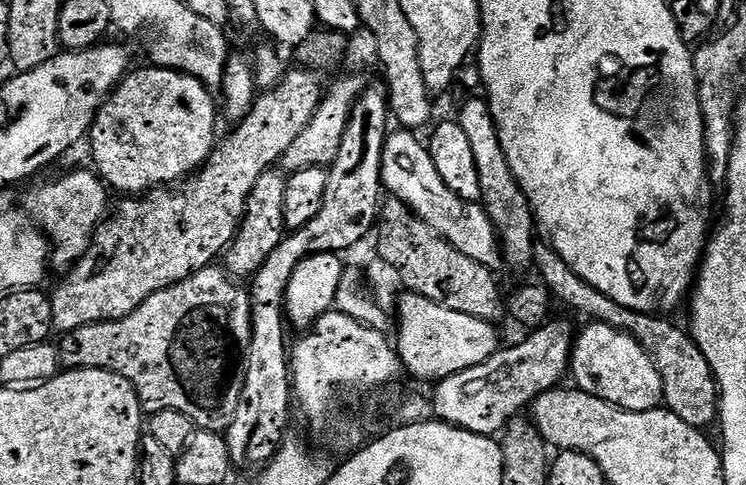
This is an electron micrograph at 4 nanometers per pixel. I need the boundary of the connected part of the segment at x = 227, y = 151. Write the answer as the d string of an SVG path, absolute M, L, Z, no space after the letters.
M312 70L299 71L289 71L276 87L257 95L256 105L248 117L239 121L233 127L236 129L213 148L208 161L183 181L184 192L172 192L176 190L161 186L143 198L121 199L124 201L111 209L110 218L103 219L97 225L84 256L71 266L67 273L69 276L56 289L51 289L52 327L57 333L73 332L82 326L126 318L138 310L138 306L142 306L150 294L174 286L198 270L209 267L215 261L212 259L216 255L217 259L227 249L244 219L244 209L248 195L254 190L254 182L283 161L286 150L294 146L294 138L306 130L313 114L320 108L322 88L320 92L317 73Z

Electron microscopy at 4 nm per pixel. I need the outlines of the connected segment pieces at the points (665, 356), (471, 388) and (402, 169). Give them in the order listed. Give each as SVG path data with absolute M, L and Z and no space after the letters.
M547 242L537 243L534 248L534 268L540 271L538 276L539 283L543 284L557 301L560 300L568 308L573 308L576 312L581 312L587 319L592 322L601 324L609 324L611 328L617 328L620 332L629 332L635 340L637 340L643 348L645 348L652 357L652 361L656 364L658 374L664 383L663 403L669 412L678 414L678 418L682 418L682 422L686 422L686 426L694 426L701 430L708 430L708 427L717 423L720 414L720 387L716 385L716 376L712 372L710 362L706 362L706 354L702 354L702 350L697 346L696 341L692 339L687 331L684 332L676 324L671 324L671 319L665 318L660 314L651 312L635 312L626 306L618 306L618 302L614 302L606 294L602 294L594 286L590 286L590 282L586 282L578 273L576 273L570 265L562 258L562 254L558 254L552 249L552 245Z
M550 320L542 327L533 329L526 340L507 348L497 349L494 355L469 370L459 371L439 381L435 385L430 403L433 415L445 424L452 424L456 428L470 430L480 435L495 435L507 427L513 416L519 415L524 406L529 407L540 394L553 391L563 376L569 373L572 358L572 345L575 343L576 332L568 322L555 322Z
M412 130L389 131L382 154L383 191L403 202L419 220L430 226L430 230L434 230L434 234L446 238L454 250L462 250L466 258L474 258L474 262L482 262L487 268L495 269L496 263L501 263L502 249L496 228L490 222L483 204L458 198L458 194L442 182L434 166L434 158L430 158L428 153L427 143L416 136L419 135Z

